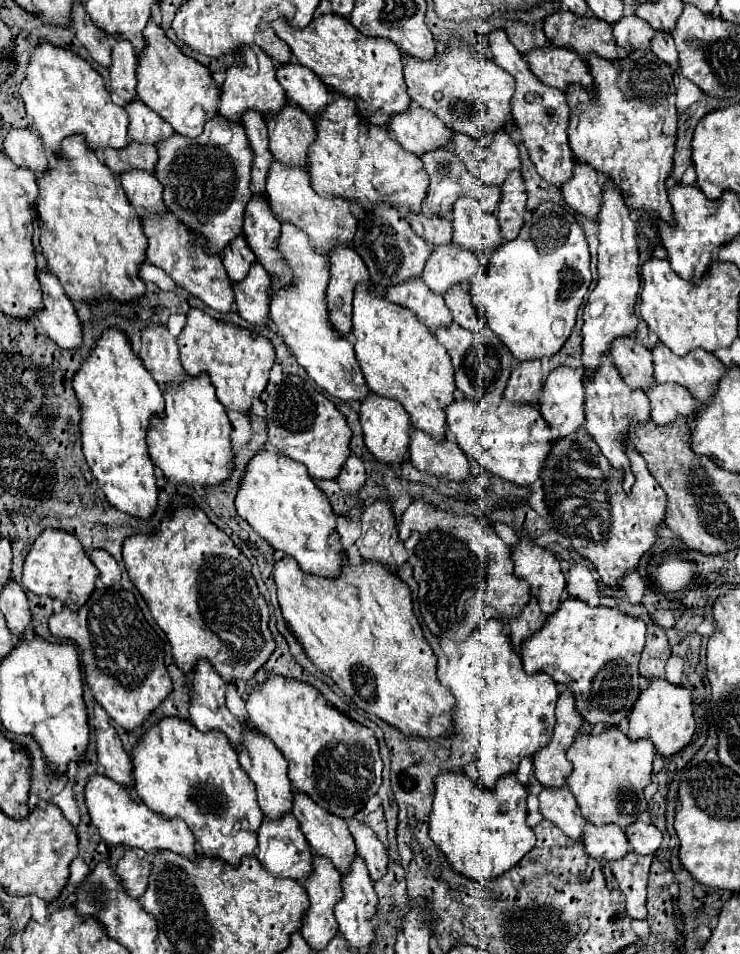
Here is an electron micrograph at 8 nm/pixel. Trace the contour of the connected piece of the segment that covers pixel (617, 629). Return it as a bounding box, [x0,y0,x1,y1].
[521,599,645,727]

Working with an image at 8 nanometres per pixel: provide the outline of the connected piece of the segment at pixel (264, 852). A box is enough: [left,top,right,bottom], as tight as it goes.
[257,815,313,881]

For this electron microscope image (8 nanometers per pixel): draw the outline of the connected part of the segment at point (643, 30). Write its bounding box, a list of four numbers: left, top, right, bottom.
[613,17,655,55]

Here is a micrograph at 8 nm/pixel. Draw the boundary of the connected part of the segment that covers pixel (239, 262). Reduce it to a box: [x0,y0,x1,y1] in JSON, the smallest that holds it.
[223,237,255,283]

